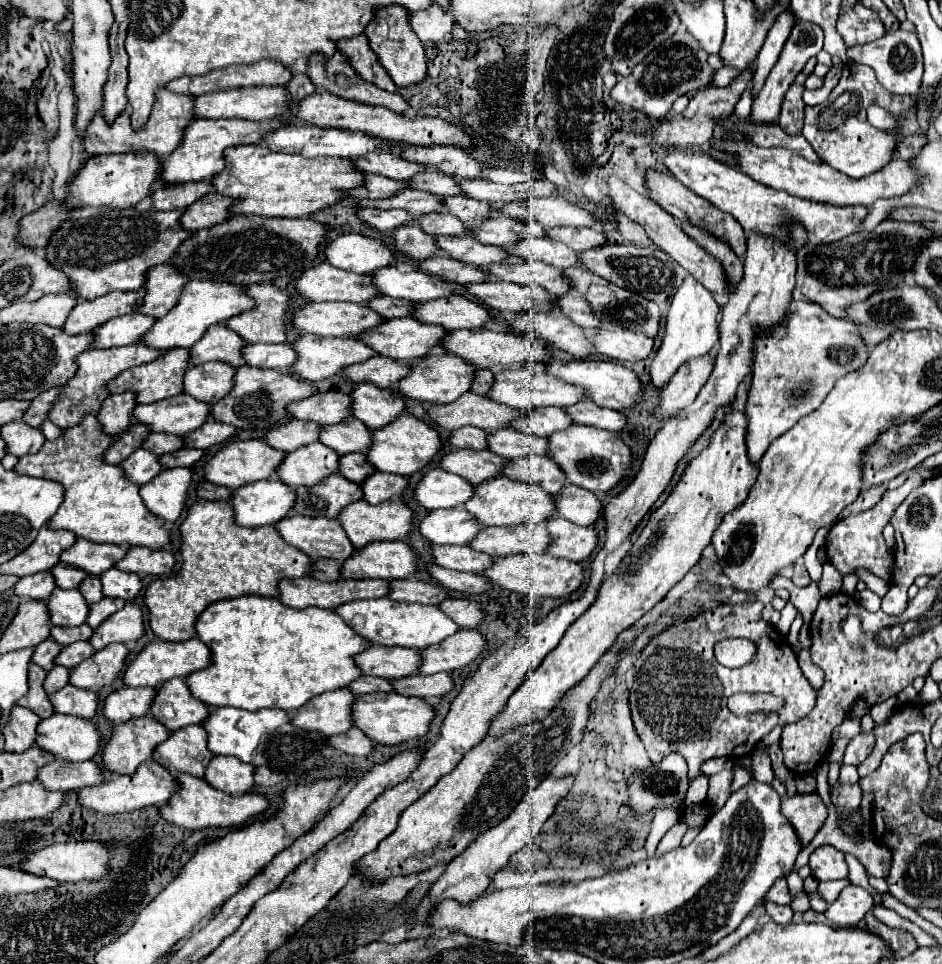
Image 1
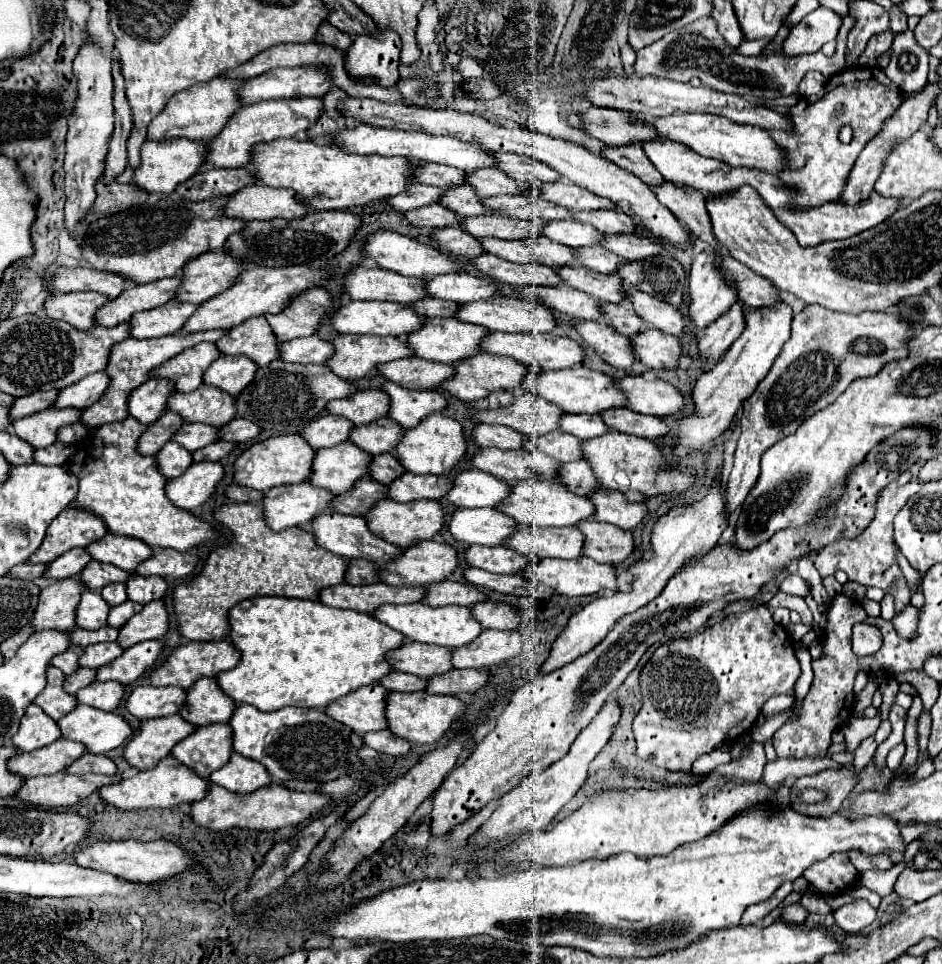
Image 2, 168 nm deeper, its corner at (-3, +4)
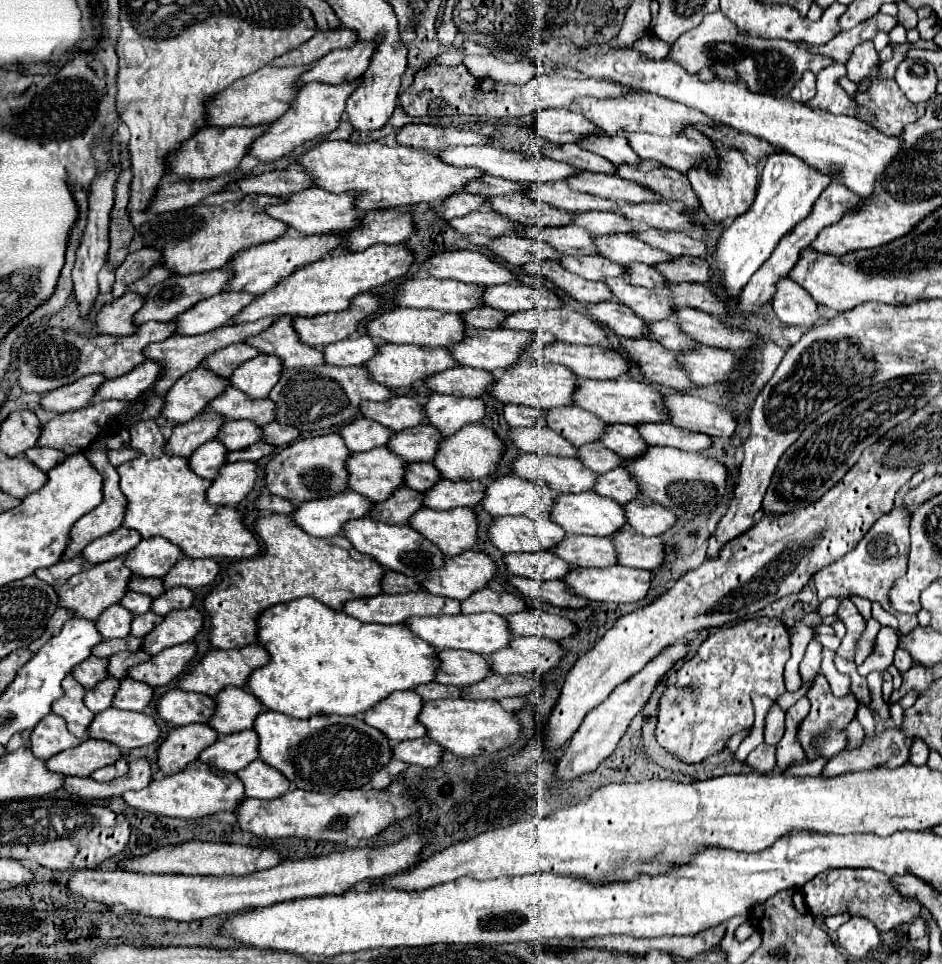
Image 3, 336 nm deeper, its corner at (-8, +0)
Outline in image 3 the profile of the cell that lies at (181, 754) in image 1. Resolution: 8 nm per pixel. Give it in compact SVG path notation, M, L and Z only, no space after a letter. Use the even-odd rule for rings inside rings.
M254 729L220 735L214 745L202 751L200 761L208 763L214 769L238 773L240 769L248 767L254 759L258 759L258 737Z

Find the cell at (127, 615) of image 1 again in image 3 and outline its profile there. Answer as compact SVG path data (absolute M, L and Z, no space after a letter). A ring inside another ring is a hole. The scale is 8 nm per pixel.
M190 607L190 609L174 611L166 615L164 621L144 637L142 649L150 655L156 655L162 649L192 641L202 627L204 627L204 615L198 609Z

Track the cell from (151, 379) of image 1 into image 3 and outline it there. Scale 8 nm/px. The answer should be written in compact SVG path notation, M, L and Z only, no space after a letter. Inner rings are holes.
M236 343L236 345L228 345L216 353L212 353L204 363L208 365L210 371L214 371L216 375L220 377L230 377L232 371L248 361L248 359L254 359L258 355L258 349L256 347L250 347L248 343Z

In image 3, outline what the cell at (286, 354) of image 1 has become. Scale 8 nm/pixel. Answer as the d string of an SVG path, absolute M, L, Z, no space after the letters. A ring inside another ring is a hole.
M370 335L358 339L344 339L324 347L324 357L328 365L364 365L378 353L380 345Z

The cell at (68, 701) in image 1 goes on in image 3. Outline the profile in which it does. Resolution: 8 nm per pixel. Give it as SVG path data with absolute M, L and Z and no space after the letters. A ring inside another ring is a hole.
M126 677L114 697L114 707L128 711L144 711L154 697L154 687Z

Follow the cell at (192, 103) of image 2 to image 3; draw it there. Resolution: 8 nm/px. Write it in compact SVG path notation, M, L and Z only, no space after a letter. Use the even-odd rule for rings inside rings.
M266 65L262 69L258 69L256 73L244 77L244 81L236 81L232 87L224 89L218 97L214 97L208 103L208 123L216 125L216 127L230 127L230 125L238 125L238 127L250 127L250 125L264 125L264 123L272 123L278 117L282 117L292 101L296 99L296 93L300 91L300 77L302 73L306 73L310 69L310 65L302 65L300 69L296 67L272 67Z

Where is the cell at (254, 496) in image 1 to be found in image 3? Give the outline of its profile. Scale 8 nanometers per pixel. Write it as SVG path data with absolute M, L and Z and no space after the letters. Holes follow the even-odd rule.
M346 491L328 499L300 503L296 507L296 513L292 513L292 519L306 533L312 533L316 537L334 537L342 535L344 523L368 517L368 509L372 509L372 505L374 503L368 497Z

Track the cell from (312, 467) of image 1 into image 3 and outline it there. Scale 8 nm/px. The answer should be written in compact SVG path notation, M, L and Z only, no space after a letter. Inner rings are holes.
M388 447L372 449L366 453L354 453L348 459L350 489L366 495L370 501L386 501L392 493L404 485L406 465L400 455Z

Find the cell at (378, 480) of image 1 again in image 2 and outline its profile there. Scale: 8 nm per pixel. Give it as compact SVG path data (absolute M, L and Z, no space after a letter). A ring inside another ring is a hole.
M403 473L387 485L387 493L393 501L407 503L415 499L441 499L451 489L451 479L445 475L415 475Z

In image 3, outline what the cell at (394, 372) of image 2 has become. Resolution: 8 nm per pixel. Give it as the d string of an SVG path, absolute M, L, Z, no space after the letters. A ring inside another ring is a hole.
M454 367L426 379L426 385L432 391L458 397L482 397L492 383L492 373L474 367Z

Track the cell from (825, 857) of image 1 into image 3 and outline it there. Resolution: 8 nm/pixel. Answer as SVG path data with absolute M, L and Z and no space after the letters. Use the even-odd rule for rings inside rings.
M832 869L820 873L804 885L804 899L812 915L830 917L836 913L848 913L850 917L864 917L876 925L878 931L894 931L904 923L918 917L922 905L916 899L904 897L892 885L890 877L876 873L874 869Z

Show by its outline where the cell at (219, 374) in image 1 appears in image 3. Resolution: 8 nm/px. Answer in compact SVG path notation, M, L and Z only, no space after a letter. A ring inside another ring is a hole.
M258 355L256 359L250 359L242 363L230 377L232 385L242 389L254 399L264 399L272 391L272 385L280 381L280 373L284 371L284 365L274 355Z

